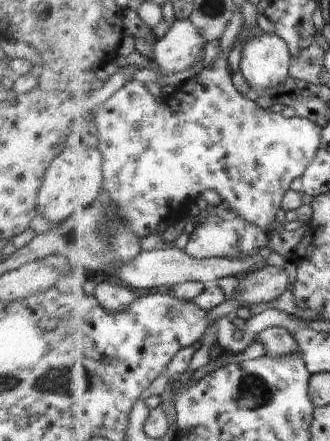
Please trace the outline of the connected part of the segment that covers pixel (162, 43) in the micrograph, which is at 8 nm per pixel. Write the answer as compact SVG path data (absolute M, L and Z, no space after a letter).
M178 20L176 25L156 43L152 59L162 74L188 71L205 58L206 39L202 31L188 20Z

